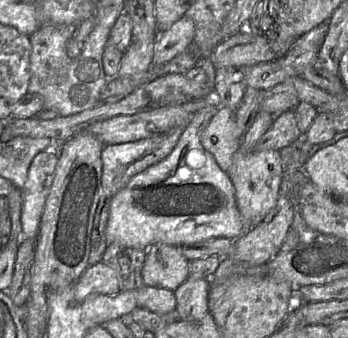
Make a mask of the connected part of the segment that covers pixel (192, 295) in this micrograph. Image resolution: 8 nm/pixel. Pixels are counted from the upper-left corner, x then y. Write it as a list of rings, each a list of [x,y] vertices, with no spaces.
[[[188,277],[174,290],[179,319],[201,321],[208,311],[209,279]]]

